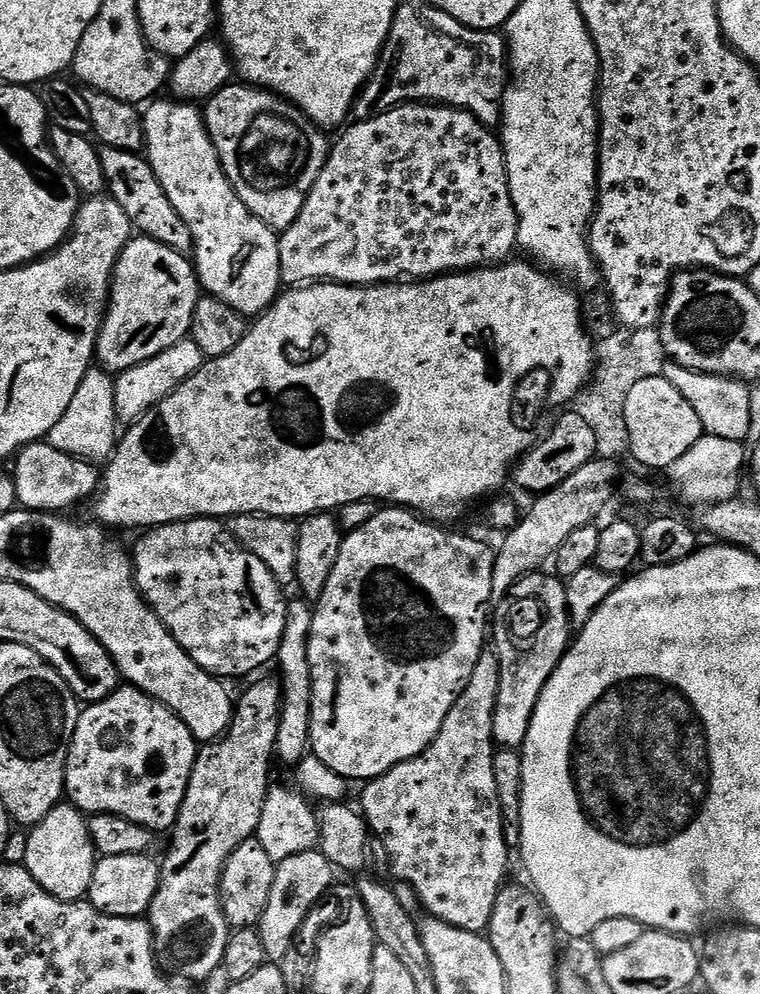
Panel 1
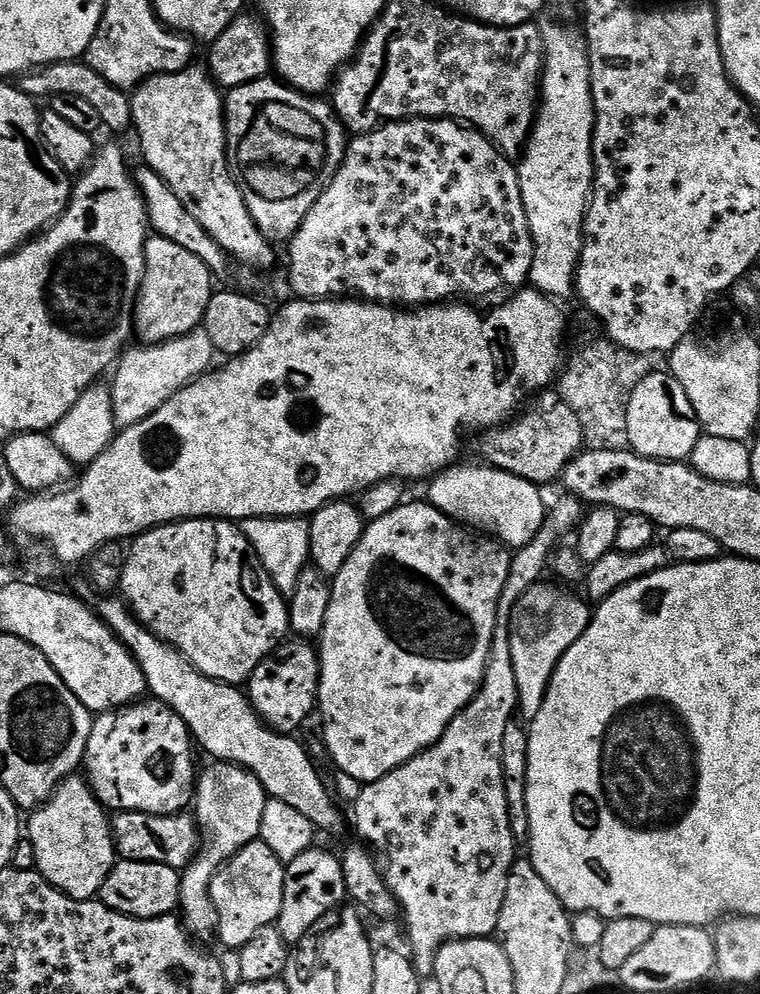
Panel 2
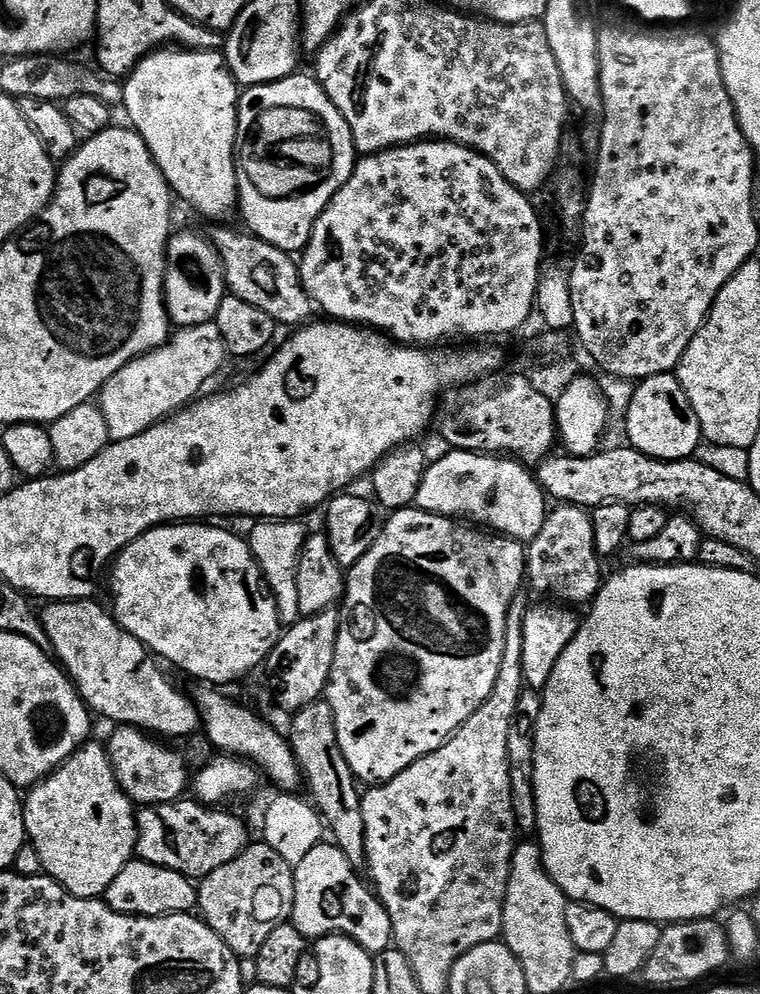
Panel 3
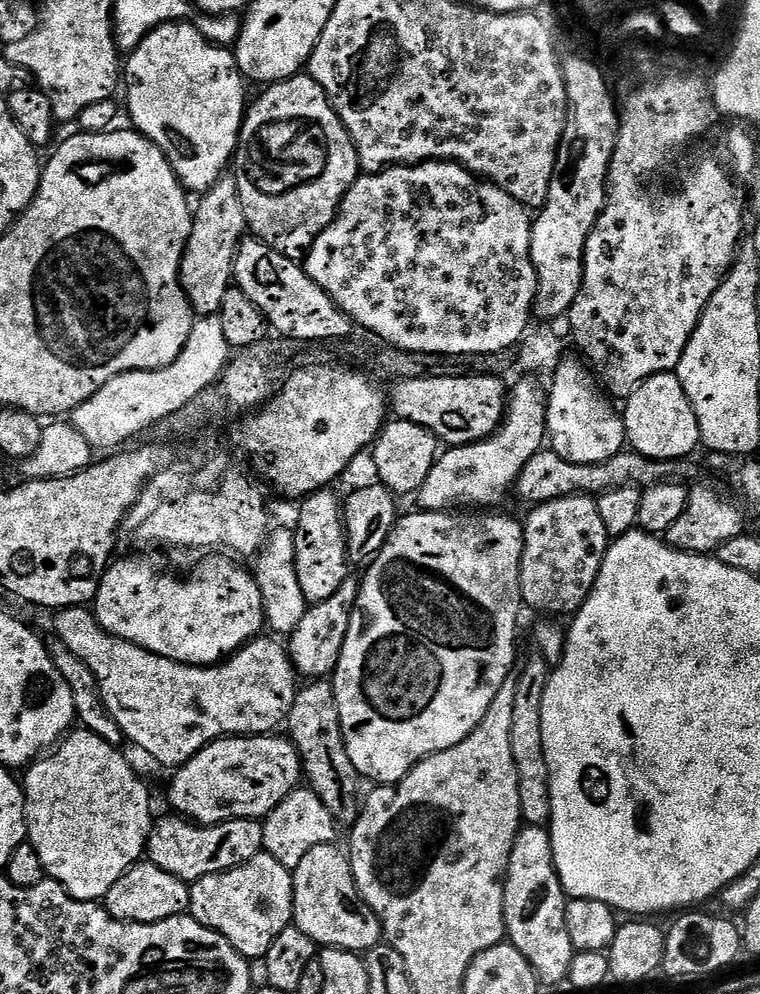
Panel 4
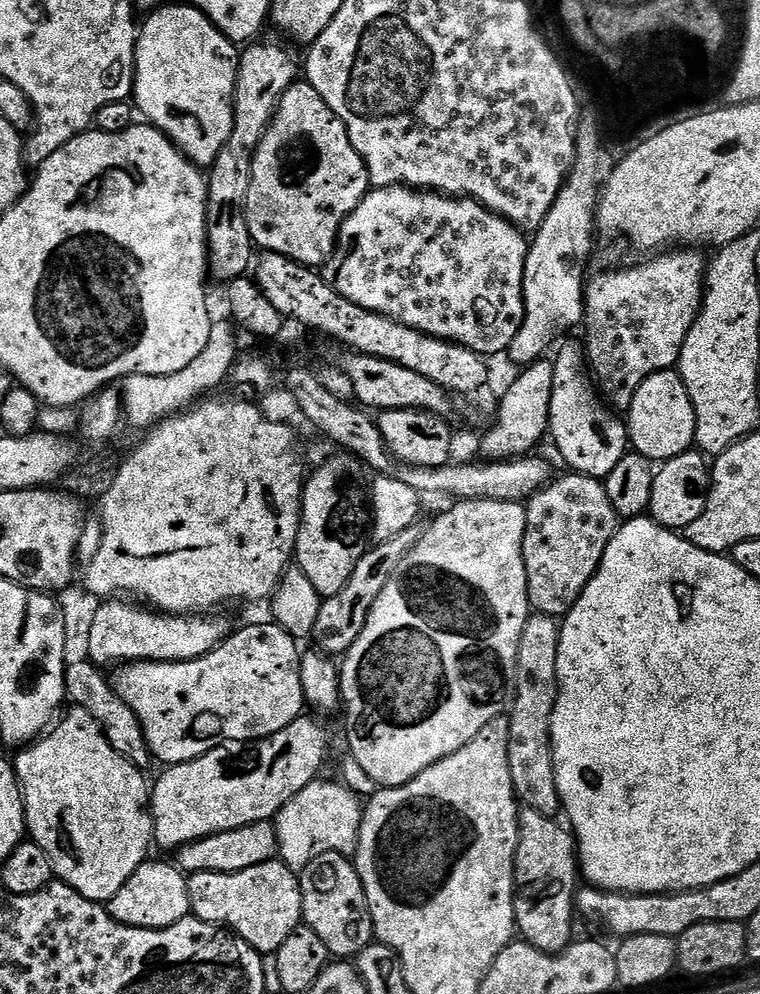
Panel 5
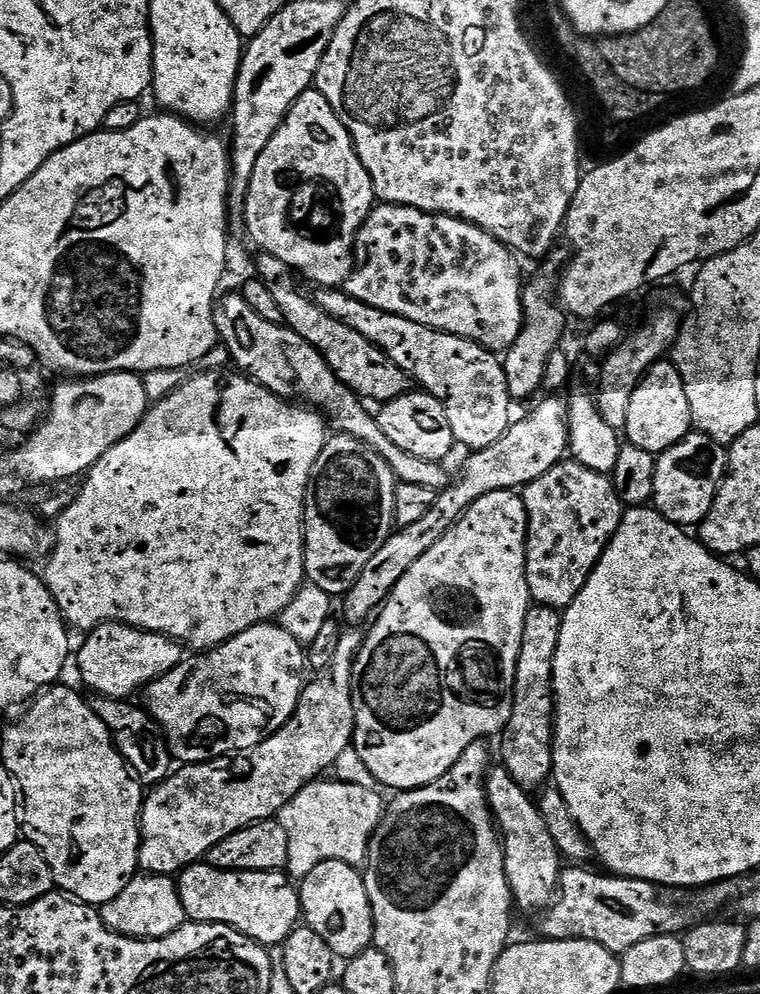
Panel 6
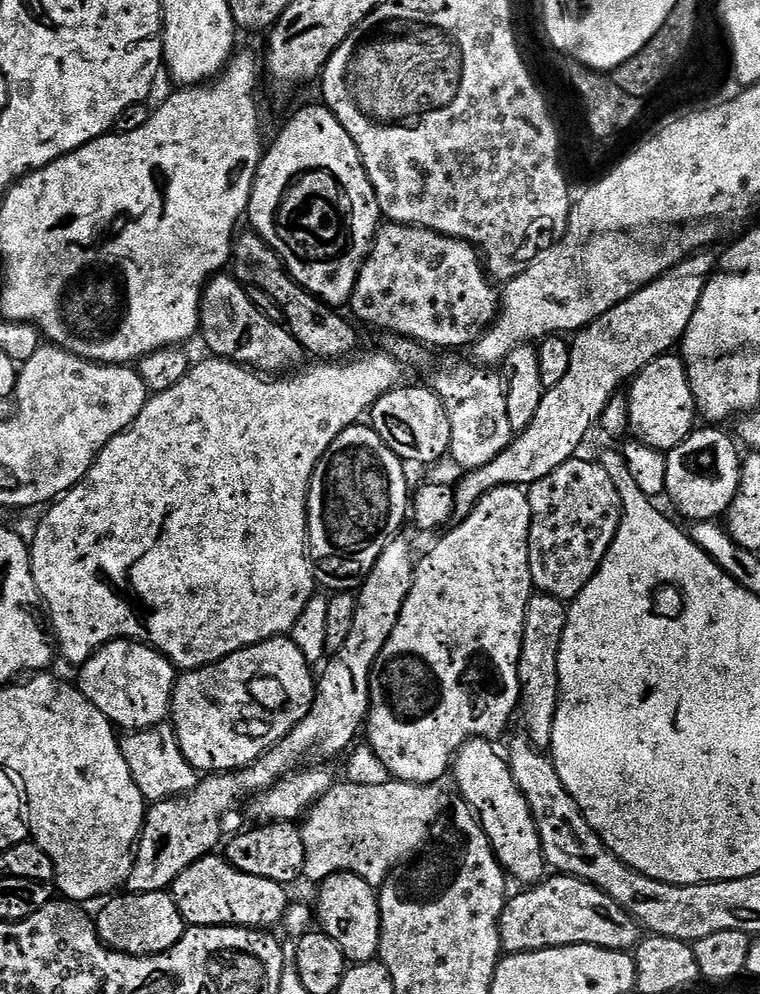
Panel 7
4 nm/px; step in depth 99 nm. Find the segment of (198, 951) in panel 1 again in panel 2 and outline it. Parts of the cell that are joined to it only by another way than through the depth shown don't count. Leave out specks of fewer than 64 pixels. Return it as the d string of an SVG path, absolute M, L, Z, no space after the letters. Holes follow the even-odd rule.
M292 638L281 643L280 647L268 656L250 674L246 681L246 695L252 708L261 720L275 732L295 733L295 728L304 724L308 715L318 708L320 694L320 653L311 643L300 638ZM209 763L209 768L199 773L194 793L194 815L200 825L200 835L206 838L192 863L183 869L180 878L180 906L184 912L182 923L197 941L216 936L218 916L210 898L210 882L214 874L230 857L242 851L251 840L257 839L262 830L262 814L270 799L268 791L258 782L253 772L236 764Z

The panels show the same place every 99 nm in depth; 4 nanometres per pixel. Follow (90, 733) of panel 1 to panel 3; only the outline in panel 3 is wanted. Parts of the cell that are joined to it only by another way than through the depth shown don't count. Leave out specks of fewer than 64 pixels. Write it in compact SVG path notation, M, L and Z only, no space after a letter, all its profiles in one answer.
M120 726L115 730L117 732L106 740L108 758L115 780L133 805L165 804L171 800L179 800L185 795L190 784L190 772L188 776L183 758L172 749L175 747L165 746L149 738L138 728Z

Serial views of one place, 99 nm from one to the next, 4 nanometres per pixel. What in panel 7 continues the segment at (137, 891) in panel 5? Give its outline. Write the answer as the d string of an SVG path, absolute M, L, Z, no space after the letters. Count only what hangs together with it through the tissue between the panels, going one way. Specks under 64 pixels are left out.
M125 891L124 896L120 895L105 899L104 909L94 916L96 932L107 948L127 956L153 956L170 950L180 941L186 925L178 906L167 891Z

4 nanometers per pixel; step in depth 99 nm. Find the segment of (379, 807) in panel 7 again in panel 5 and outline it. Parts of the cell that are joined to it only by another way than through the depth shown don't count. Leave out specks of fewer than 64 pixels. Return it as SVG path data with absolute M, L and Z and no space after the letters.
M317 778L310 786L303 788L298 795L274 818L278 834L279 859L287 868L299 874L314 858L327 852L352 854L360 837L360 817L362 800L344 786L343 783L327 784L324 778Z

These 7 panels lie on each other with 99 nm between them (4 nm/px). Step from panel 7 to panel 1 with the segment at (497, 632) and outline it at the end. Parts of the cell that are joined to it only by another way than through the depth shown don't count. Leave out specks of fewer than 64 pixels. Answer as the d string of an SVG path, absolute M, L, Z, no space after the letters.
M384 506L379 509L376 517L371 518L370 522L366 522L360 529L349 531L344 536L344 542L340 547L338 554L338 562L334 564L334 570L330 574L330 582L326 582L326 590L320 595L318 603L315 605L312 615L312 634L310 636L310 674L312 675L312 739L310 741L311 751L322 762L326 762L326 766L330 766L330 770L334 770L334 774L343 776L349 782L367 782L377 780L382 774L386 774L394 766L398 766L402 762L406 762L410 758L414 758L418 754L422 754L434 742L434 738L442 730L442 722L446 722L446 716L450 714L450 710L454 706L454 702L458 702L458 698L466 686L470 682L471 675L474 674L475 667L485 655L484 639L488 640L490 636L490 614L488 618L488 603L493 603L494 597L492 587L494 586L494 568L496 566L496 552L488 544L483 544L480 540L475 540L472 536L463 536L460 532L447 532L447 527L441 526L439 523L433 522L407 508L399 506Z

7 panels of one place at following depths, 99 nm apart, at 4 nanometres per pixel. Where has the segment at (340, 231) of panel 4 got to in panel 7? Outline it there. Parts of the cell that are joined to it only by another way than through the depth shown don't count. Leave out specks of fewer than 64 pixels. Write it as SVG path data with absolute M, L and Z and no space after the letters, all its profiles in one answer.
M384 222L376 231L372 252L358 274L350 309L358 319L376 328L384 328L380 330L385 333L409 336L429 349L467 349L496 323L502 300L497 289L495 292L492 287L494 284L482 263L481 253L465 240L409 224Z

